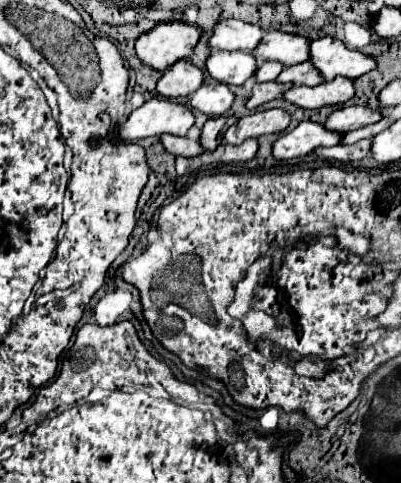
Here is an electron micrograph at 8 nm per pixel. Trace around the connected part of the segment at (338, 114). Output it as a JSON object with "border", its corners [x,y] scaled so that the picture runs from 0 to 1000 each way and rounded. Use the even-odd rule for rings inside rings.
{"border":[[[873,217],[873,222],[858,222],[858,226],[843,226],[833,230],[818,246],[813,246],[813,267],[823,271],[853,271],[853,275],[868,275],[868,271],[883,271],[883,267],[898,267],[898,263],[913,263],[923,255],[938,255],[953,246],[953,234],[943,226],[923,226],[913,217]]]}

